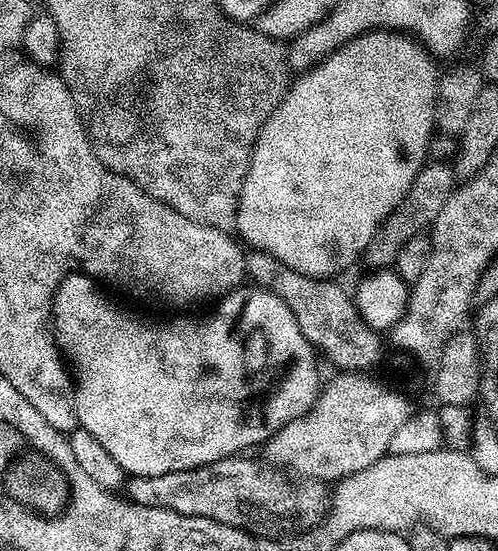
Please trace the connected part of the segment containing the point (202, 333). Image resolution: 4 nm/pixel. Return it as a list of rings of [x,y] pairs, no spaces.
[[[71,272],[57,286],[55,291],[55,299],[51,301],[51,318],[53,321],[53,335],[58,348],[64,357],[69,361],[70,367],[73,369],[73,387],[75,389],[75,419],[78,427],[89,430],[89,434],[93,434],[93,438],[97,438],[97,442],[101,442],[101,446],[105,446],[105,450],[109,450],[109,454],[113,454],[113,458],[123,468],[124,473],[133,476],[152,476],[153,474],[169,474],[177,470],[189,470],[190,468],[200,468],[206,464],[217,462],[226,456],[238,456],[246,453],[247,448],[251,448],[254,444],[259,446],[266,445],[269,437],[272,436],[281,426],[288,424],[293,418],[299,418],[301,414],[305,414],[313,406],[313,402],[319,397],[319,389],[321,387],[321,379],[319,380],[319,368],[315,365],[316,349],[312,348],[311,343],[305,338],[305,334],[301,334],[301,326],[297,326],[297,318],[293,318],[293,310],[289,310],[289,306],[285,306],[285,302],[281,302],[281,298],[277,298],[277,294],[272,292],[270,288],[261,288],[258,286],[240,286],[231,291],[228,296],[222,297],[214,305],[215,308],[208,316],[187,316],[191,314],[171,314],[168,320],[146,320],[143,316],[138,316],[135,312],[126,312],[123,308],[118,308],[100,287],[96,281],[90,276],[84,276],[82,272]]]

